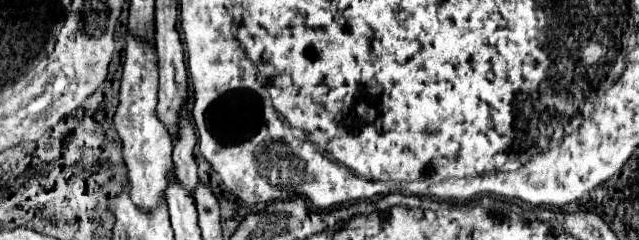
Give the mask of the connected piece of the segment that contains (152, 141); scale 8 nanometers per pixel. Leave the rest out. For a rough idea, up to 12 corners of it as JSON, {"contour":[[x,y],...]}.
{"contour":[[127,33],[115,129],[131,201],[151,213],[173,175],[155,117],[157,49]]}

